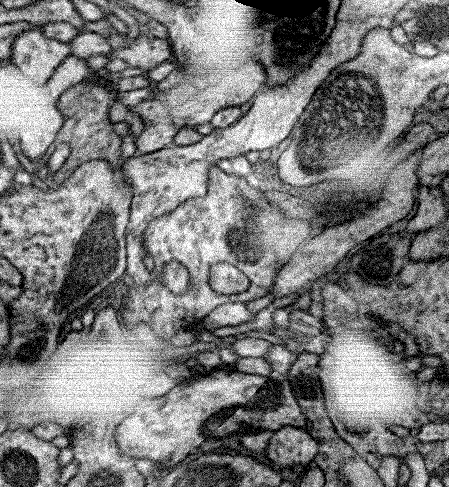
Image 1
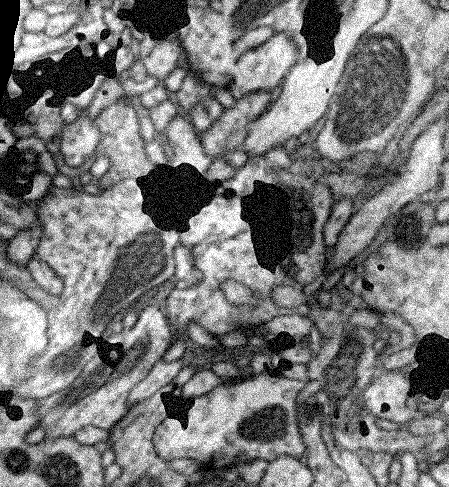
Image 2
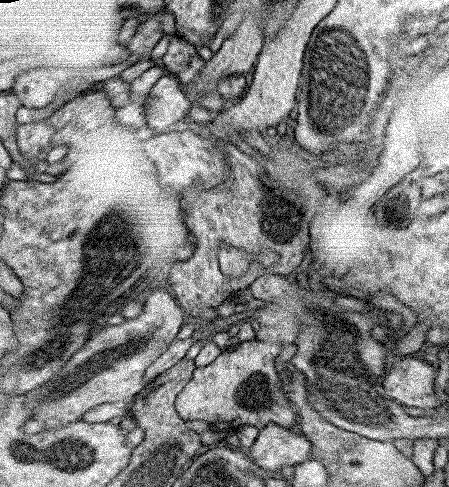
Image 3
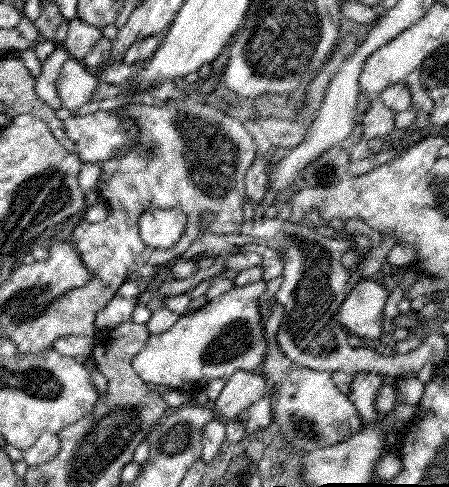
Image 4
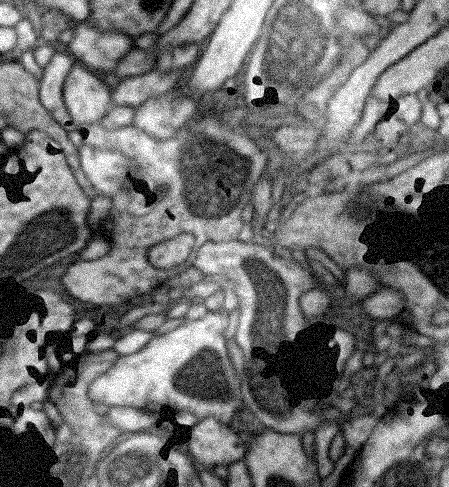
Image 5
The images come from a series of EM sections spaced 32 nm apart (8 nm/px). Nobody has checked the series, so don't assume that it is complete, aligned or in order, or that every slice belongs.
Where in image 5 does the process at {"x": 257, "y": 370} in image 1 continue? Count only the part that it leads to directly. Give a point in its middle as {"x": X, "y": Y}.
{"x": 214, "y": 302}

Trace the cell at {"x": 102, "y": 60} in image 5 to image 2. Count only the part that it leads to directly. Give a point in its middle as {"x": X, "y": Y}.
{"x": 193, "y": 89}

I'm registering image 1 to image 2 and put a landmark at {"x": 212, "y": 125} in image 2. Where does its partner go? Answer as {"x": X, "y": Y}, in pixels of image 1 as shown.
{"x": 186, "y": 104}

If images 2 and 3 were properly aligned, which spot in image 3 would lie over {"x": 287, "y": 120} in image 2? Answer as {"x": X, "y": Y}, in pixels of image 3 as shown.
{"x": 263, "y": 109}

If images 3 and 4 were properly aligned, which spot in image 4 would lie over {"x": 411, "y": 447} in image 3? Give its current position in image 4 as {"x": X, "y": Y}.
{"x": 349, "y": 382}

